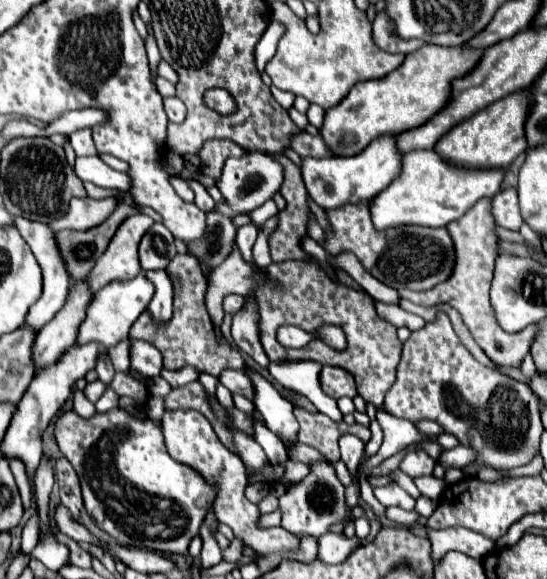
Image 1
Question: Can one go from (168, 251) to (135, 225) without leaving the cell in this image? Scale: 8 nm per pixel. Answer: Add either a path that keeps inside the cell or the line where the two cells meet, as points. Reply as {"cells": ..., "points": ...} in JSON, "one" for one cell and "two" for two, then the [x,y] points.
{"cells":"two","points":[[143,271],[142,267],[139,267],[138,248],[140,242],[142,241],[142,238],[144,237],[144,234],[155,223]]}

